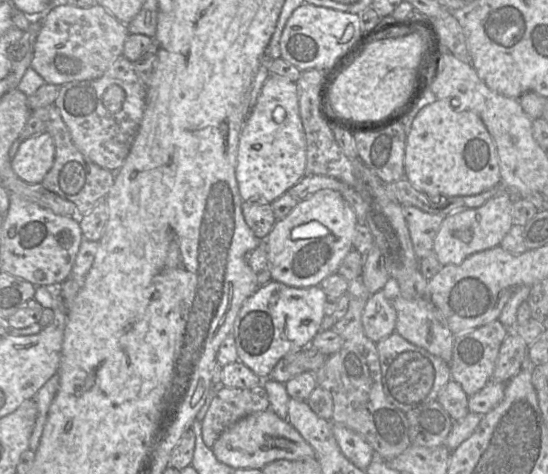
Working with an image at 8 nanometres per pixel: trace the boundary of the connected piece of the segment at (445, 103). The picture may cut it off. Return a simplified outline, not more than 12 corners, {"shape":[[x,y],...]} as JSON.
{"shape":[[458,99],[422,107],[404,177],[429,196],[501,184],[494,140]]}

